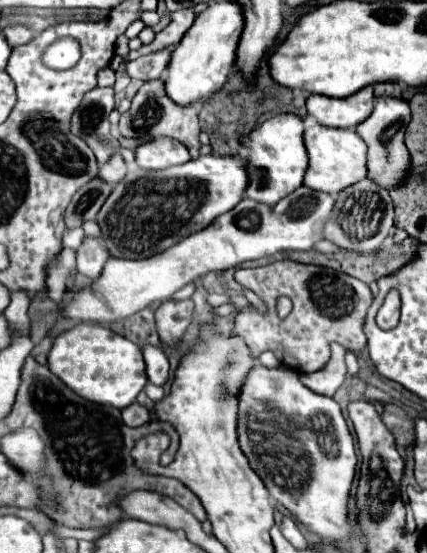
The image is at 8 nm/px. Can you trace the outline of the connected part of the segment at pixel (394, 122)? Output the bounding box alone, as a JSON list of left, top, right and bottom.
[356,97,410,187]

